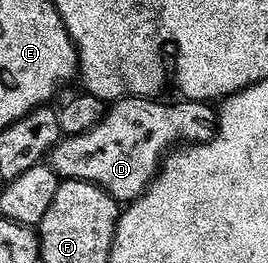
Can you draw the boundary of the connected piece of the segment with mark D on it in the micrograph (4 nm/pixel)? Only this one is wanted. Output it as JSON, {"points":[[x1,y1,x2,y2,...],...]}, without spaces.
{"points":[[123,96,105,107,105,114,94,127,76,135,67,134,58,139,50,149,48,165,57,172,59,179,84,180,104,188,119,204,129,204,146,193,154,175,158,173,162,159,179,144,207,142,218,130,218,111,208,102,162,103,158,98,135,98]]}

